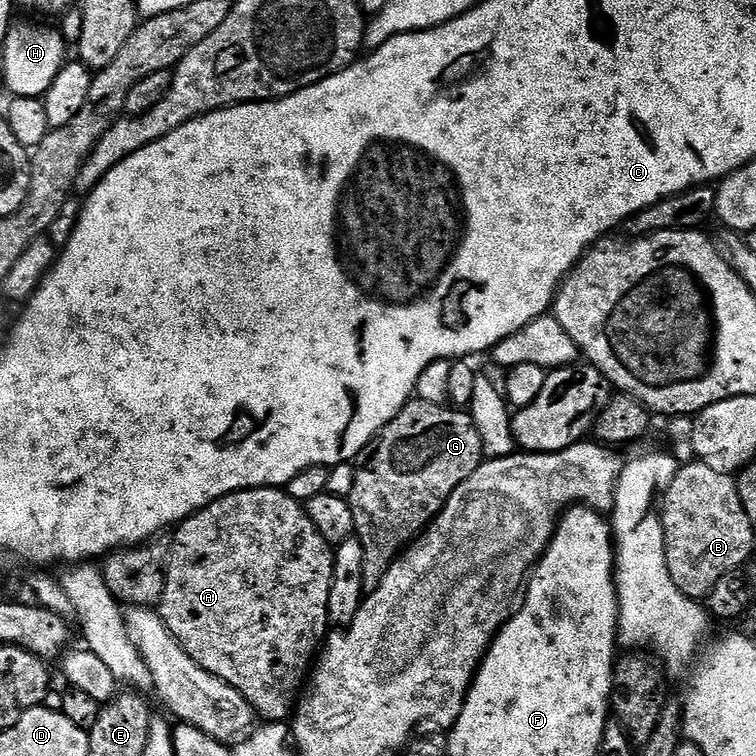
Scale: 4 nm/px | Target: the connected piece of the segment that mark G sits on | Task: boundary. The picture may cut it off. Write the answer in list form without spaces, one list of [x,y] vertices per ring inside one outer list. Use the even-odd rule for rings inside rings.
[[[413,398],[384,427],[363,457],[364,465],[356,468],[354,490],[347,496],[354,510],[356,536],[364,547],[365,593],[373,592],[386,578],[386,570],[390,570],[397,556],[435,520],[450,494],[485,459],[475,422],[467,411],[456,406]]]

